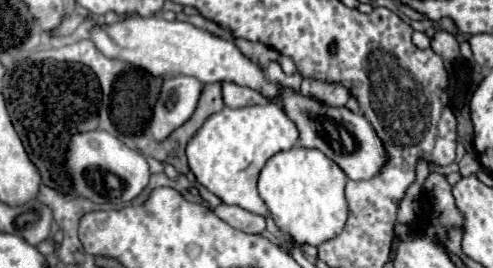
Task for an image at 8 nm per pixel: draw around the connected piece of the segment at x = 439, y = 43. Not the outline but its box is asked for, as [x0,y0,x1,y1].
[432,29,458,61]

